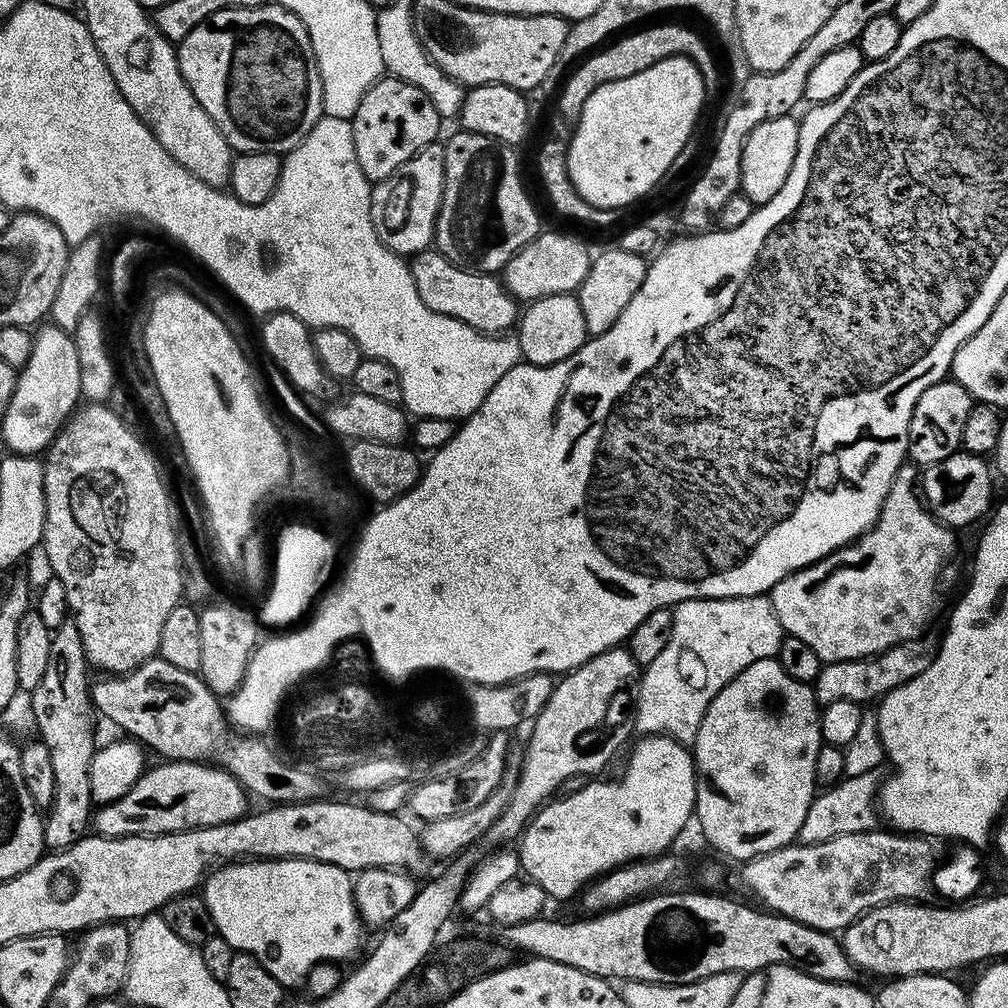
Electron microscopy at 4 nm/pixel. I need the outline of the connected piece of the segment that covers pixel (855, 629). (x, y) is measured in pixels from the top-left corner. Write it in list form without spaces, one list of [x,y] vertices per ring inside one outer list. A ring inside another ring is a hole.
[[[901,466],[896,472],[896,478],[893,480],[886,498],[882,502],[876,523],[867,532],[862,533],[859,540],[846,544],[842,548],[837,548],[829,556],[824,556],[821,560],[815,560],[813,564],[807,564],[806,567],[791,572],[789,576],[782,578],[773,586],[770,599],[774,614],[780,625],[783,626],[785,633],[806,642],[810,646],[810,650],[814,650],[814,654],[818,654],[818,658],[824,664],[846,662],[847,660],[865,660],[868,656],[876,656],[880,652],[890,650],[896,644],[901,644],[907,640],[919,640],[927,633],[924,631],[931,626],[932,619],[935,618],[936,611],[940,608],[940,596],[936,593],[936,579],[940,576],[940,567],[956,552],[956,536],[957,533],[953,529],[949,528],[947,524],[940,523],[928,511],[921,493],[918,491],[917,469],[912,466]]]

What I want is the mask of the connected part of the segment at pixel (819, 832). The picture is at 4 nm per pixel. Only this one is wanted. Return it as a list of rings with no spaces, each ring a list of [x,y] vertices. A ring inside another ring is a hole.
[[[880,768],[866,770],[866,774],[845,776],[838,784],[831,785],[821,791],[812,801],[810,810],[806,810],[806,822],[802,822],[799,843],[814,844],[826,842],[828,839],[838,838],[844,834],[858,834],[877,827],[878,793],[882,783]],[[881,775],[881,776],[880,776]]]

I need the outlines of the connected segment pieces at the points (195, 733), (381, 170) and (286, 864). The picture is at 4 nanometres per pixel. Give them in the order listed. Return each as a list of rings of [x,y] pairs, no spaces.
[[[153,658],[147,660],[144,664],[138,665],[133,672],[126,672],[123,674],[108,674],[103,678],[104,680],[100,680],[91,685],[90,691],[92,694],[92,706],[96,709],[97,713],[101,717],[104,716],[109,720],[112,724],[117,724],[120,728],[125,728],[127,735],[131,737],[131,739],[139,742],[141,745],[153,748],[156,752],[161,752],[161,757],[167,758],[168,760],[191,760],[193,762],[215,762],[219,767],[223,768],[224,771],[229,772],[232,777],[235,778],[238,783],[240,783],[241,788],[244,789],[245,792],[251,794],[253,797],[256,796],[260,800],[268,800],[269,805],[275,806],[277,804],[306,804],[309,800],[319,800],[321,797],[325,795],[324,792],[324,784],[319,780],[318,777],[315,776],[312,772],[307,772],[304,768],[299,768],[296,765],[296,762],[290,762],[294,764],[287,764],[284,760],[279,760],[276,757],[276,752],[271,748],[268,744],[263,744],[263,739],[257,738],[252,734],[241,734],[229,721],[226,719],[225,709],[222,707],[221,701],[218,699],[215,692],[211,692],[206,686],[206,682],[202,679],[199,674],[195,672],[187,672],[186,670],[178,670],[178,666],[170,666],[170,662],[166,662],[165,660],[159,658]]]
[[[385,74],[366,90],[358,110],[352,115],[354,154],[358,154],[358,166],[369,182],[384,180],[398,166],[402,166],[414,154],[433,143],[440,132],[440,116],[434,102],[418,86]]]
[[[248,858],[243,862],[225,863],[223,866],[209,872],[202,885],[202,898],[210,910],[210,918],[214,922],[219,936],[226,938],[226,942],[230,942],[230,946],[235,951],[245,952],[251,956],[258,957],[262,962],[262,966],[266,966],[266,970],[270,970],[270,974],[274,974],[274,978],[279,984],[284,985],[285,989],[292,990],[295,984],[303,985],[307,981],[310,970],[315,968],[317,964],[348,960],[359,950],[360,939],[363,938],[365,929],[358,919],[356,899],[352,893],[353,883],[353,877],[345,868],[339,868],[326,862],[318,862],[317,860],[257,860],[255,858]]]

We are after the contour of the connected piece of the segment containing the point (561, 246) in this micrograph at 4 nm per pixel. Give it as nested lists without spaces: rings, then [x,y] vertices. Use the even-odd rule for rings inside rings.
[[[544,230],[526,246],[522,246],[522,250],[518,250],[514,254],[514,258],[510,258],[508,265],[502,269],[502,283],[507,288],[508,293],[520,302],[541,300],[554,294],[572,294],[582,286],[593,259],[593,253],[588,253],[587,246],[578,237],[567,236],[564,232],[548,232],[548,230]]]

